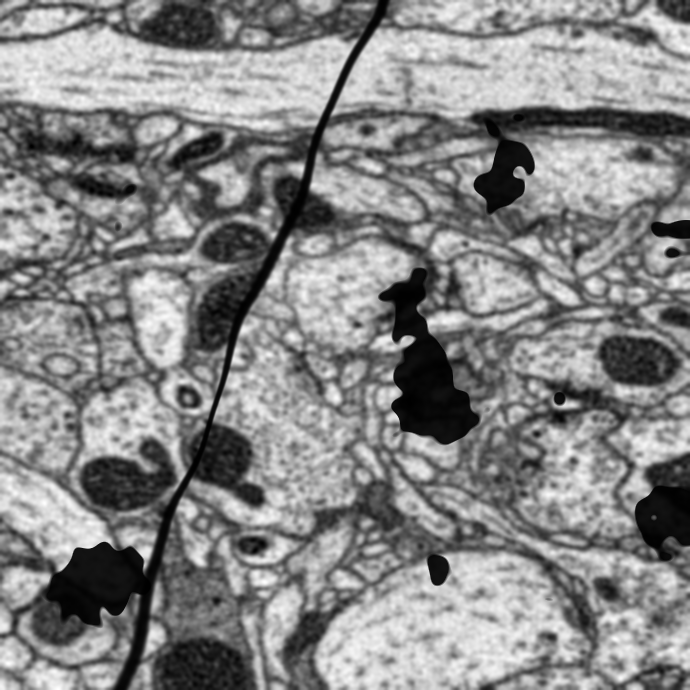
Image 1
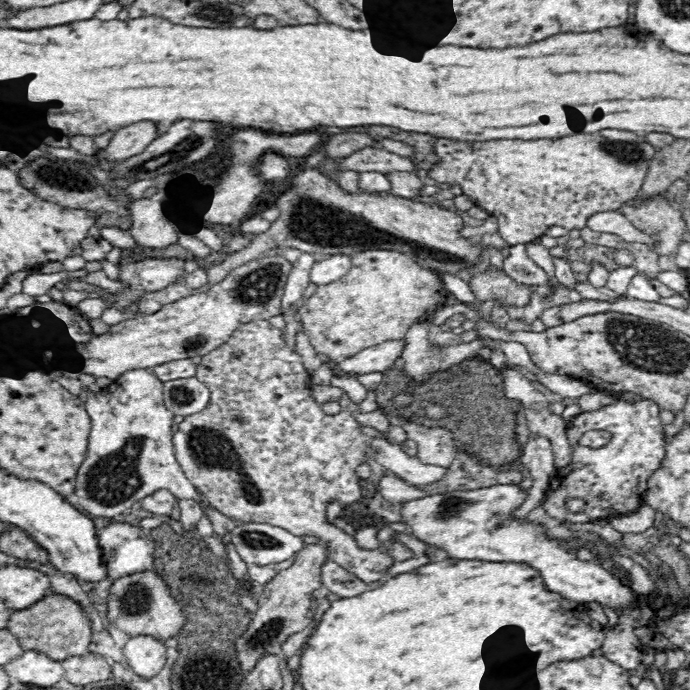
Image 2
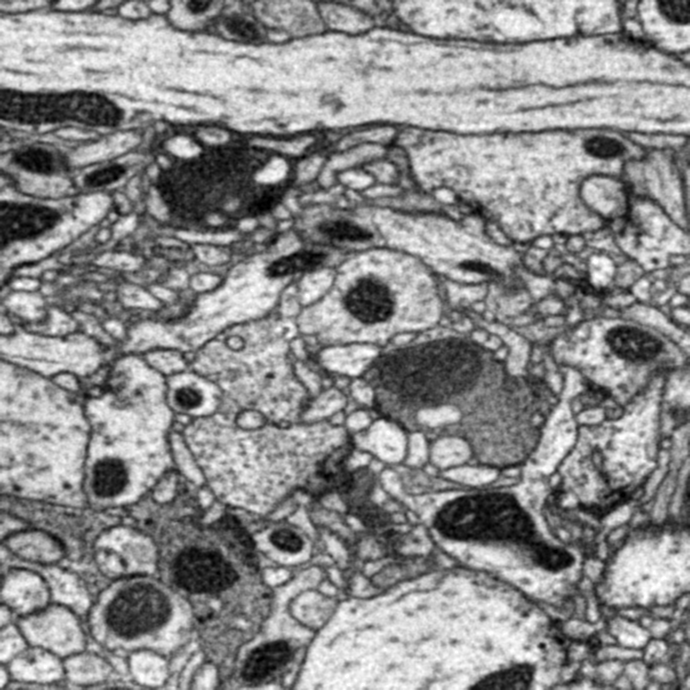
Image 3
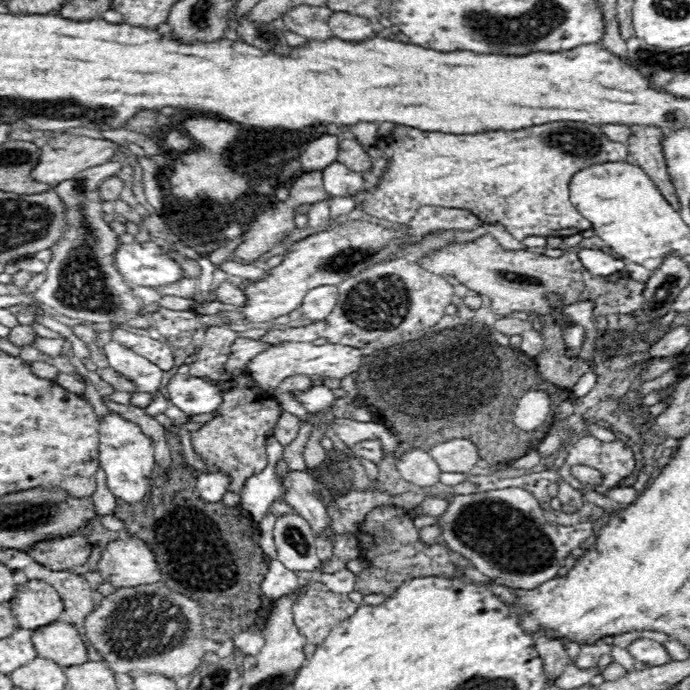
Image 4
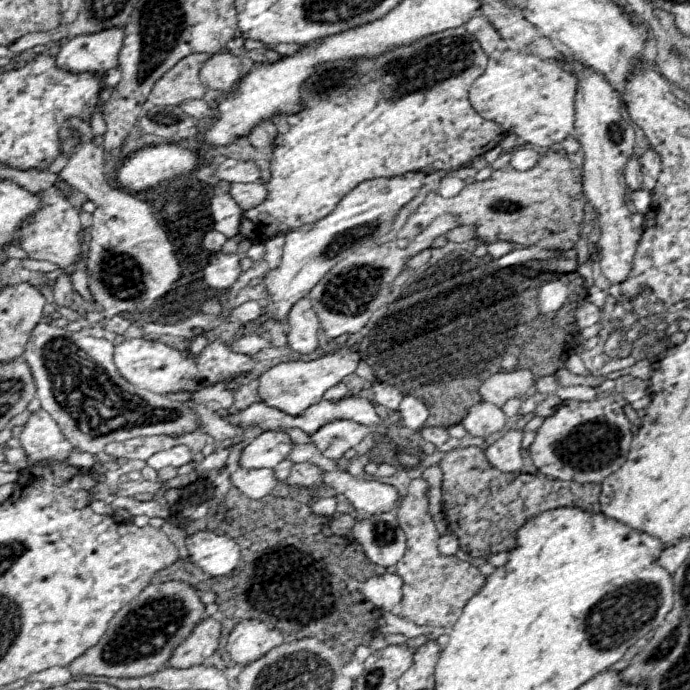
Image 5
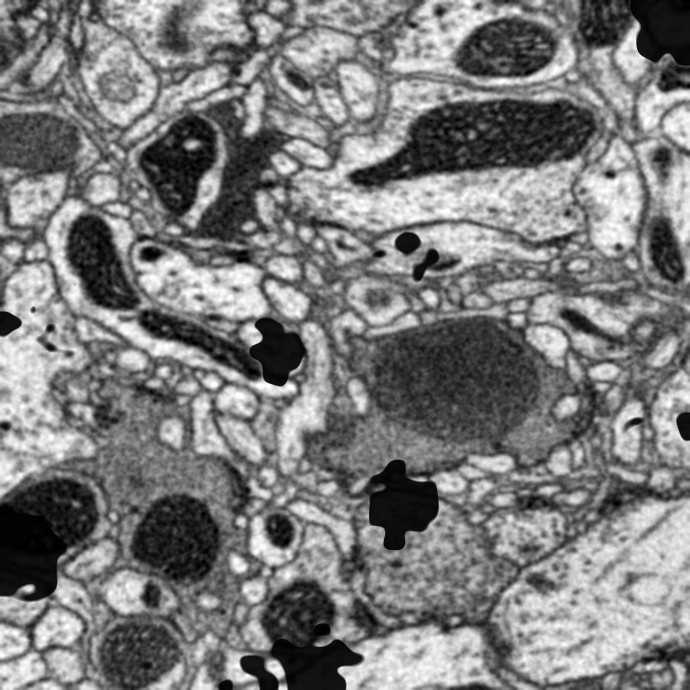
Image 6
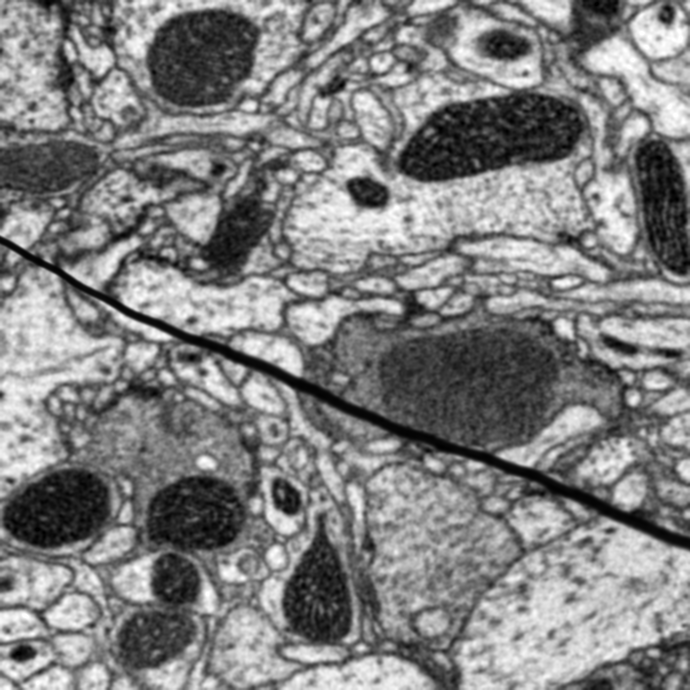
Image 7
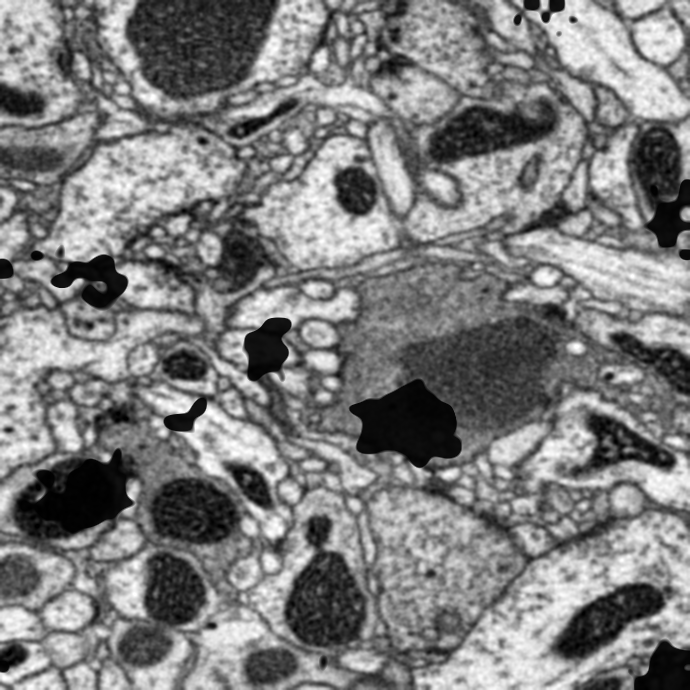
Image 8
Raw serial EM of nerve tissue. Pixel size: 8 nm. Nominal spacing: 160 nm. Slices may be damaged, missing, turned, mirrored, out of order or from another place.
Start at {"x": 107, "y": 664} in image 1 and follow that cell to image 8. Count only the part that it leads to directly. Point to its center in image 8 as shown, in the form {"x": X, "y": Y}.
{"x": 82, "y": 682}

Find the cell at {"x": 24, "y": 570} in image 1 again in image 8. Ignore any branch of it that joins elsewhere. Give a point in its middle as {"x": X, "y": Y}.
{"x": 71, "y": 611}

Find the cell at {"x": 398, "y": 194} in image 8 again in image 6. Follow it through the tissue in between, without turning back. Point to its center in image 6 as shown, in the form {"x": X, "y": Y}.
{"x": 358, "y": 84}

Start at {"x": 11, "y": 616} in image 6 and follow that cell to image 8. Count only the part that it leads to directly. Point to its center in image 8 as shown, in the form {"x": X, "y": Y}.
{"x": 16, "y": 574}

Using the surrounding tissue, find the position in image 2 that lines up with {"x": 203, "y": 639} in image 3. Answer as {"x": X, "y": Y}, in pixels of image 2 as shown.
{"x": 195, "y": 640}

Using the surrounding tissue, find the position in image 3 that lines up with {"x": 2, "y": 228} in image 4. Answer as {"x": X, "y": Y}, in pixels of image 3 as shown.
{"x": 7, "y": 232}

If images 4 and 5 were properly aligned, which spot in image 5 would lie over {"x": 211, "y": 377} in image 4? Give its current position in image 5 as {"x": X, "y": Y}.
{"x": 246, "y": 435}

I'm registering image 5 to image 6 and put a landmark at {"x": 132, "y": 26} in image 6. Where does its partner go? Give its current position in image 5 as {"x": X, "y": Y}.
{"x": 18, "y": 161}

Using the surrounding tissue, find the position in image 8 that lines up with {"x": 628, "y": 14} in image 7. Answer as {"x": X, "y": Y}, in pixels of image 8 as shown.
{"x": 630, "y": 15}

